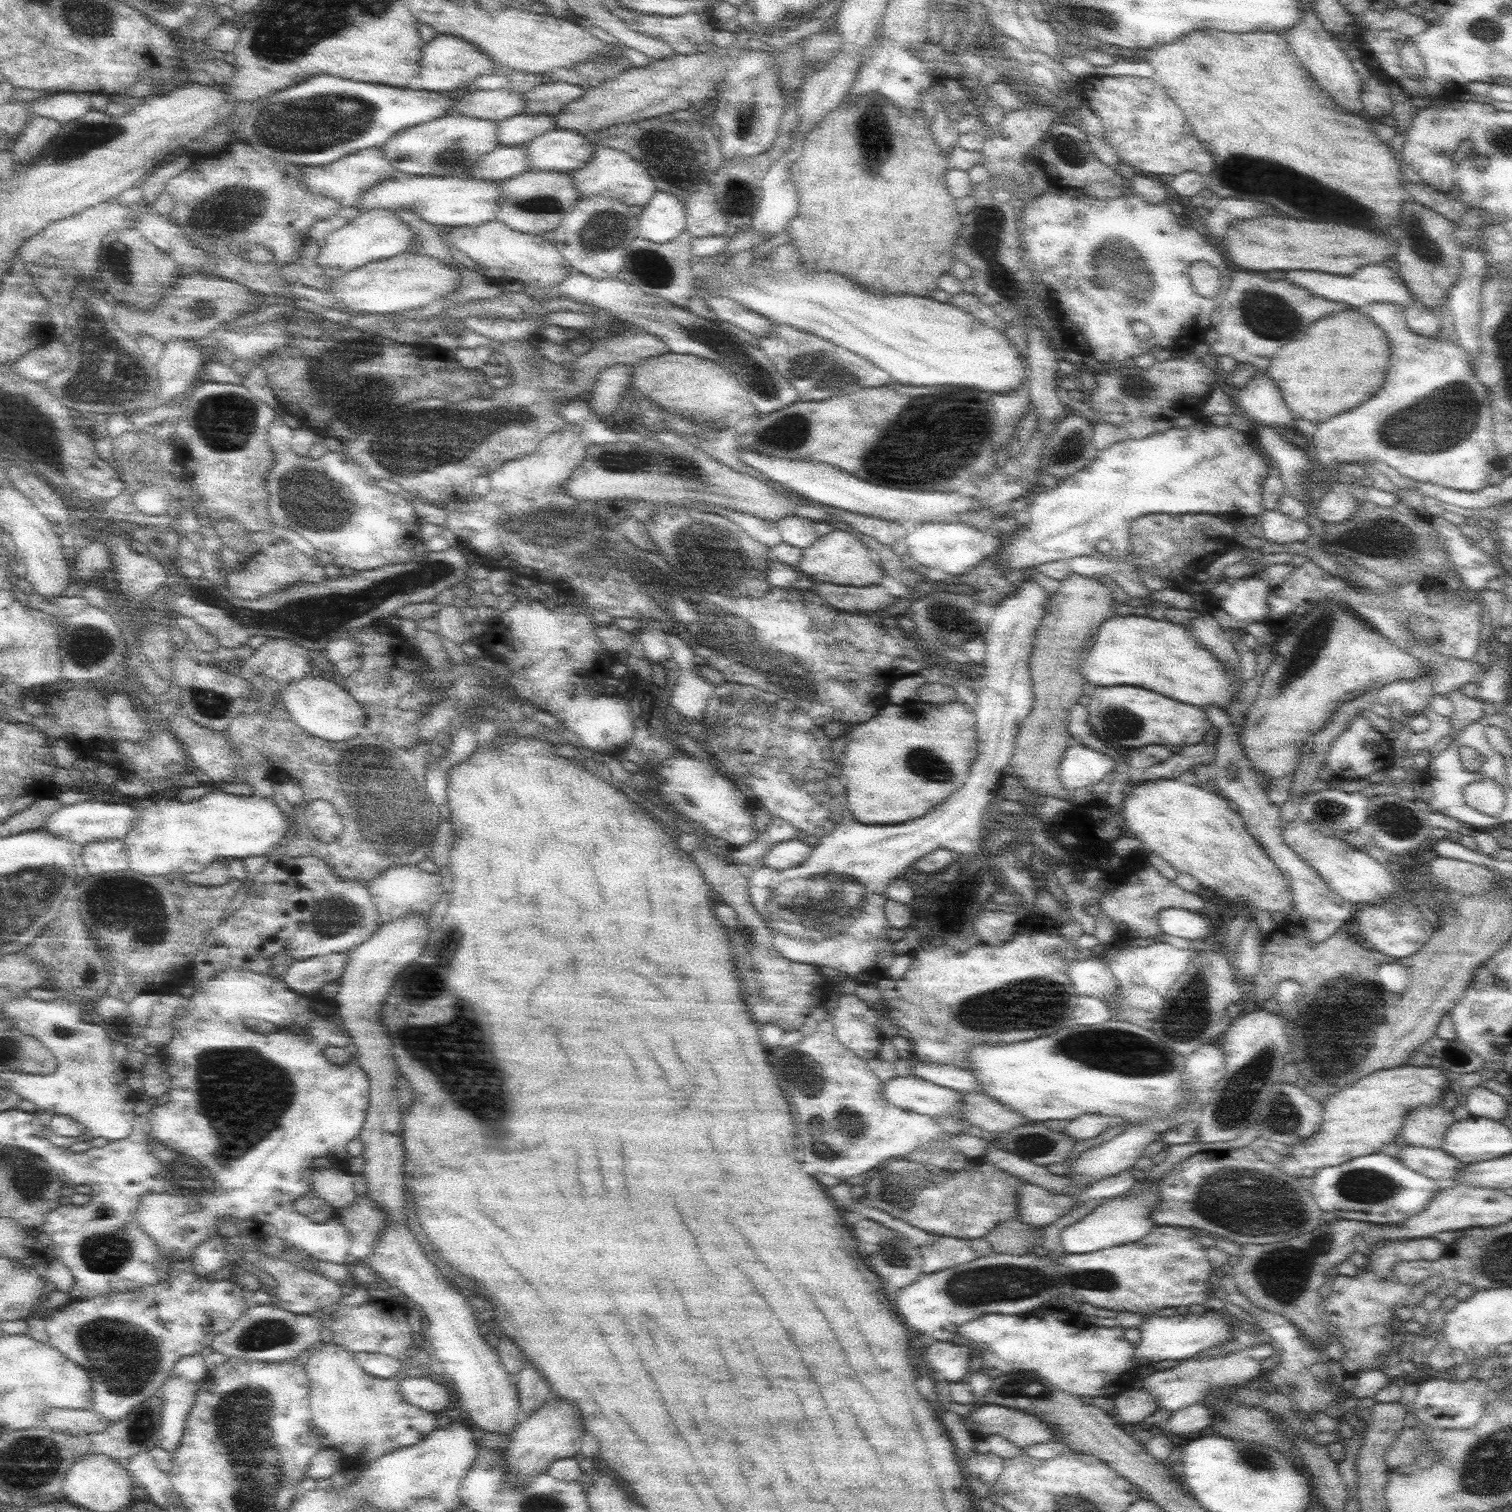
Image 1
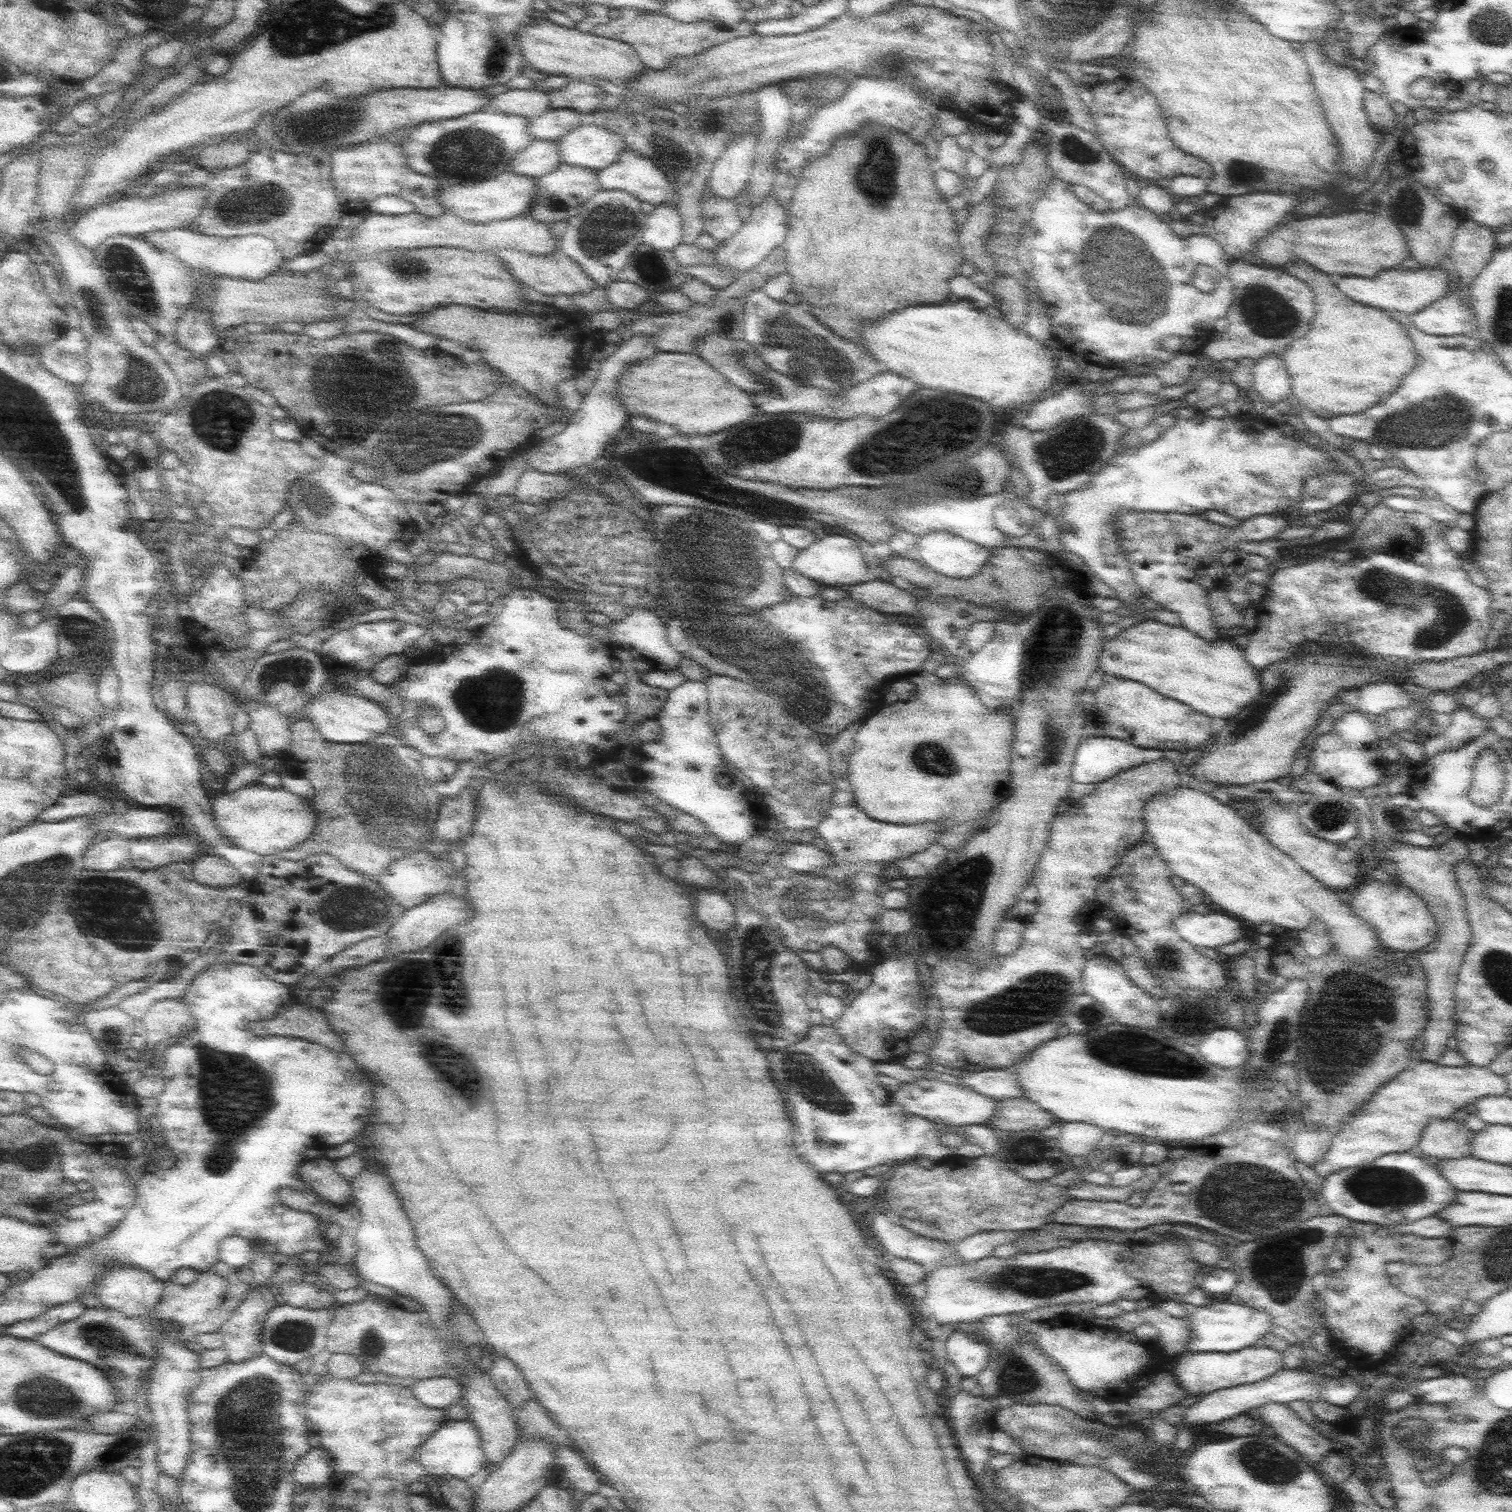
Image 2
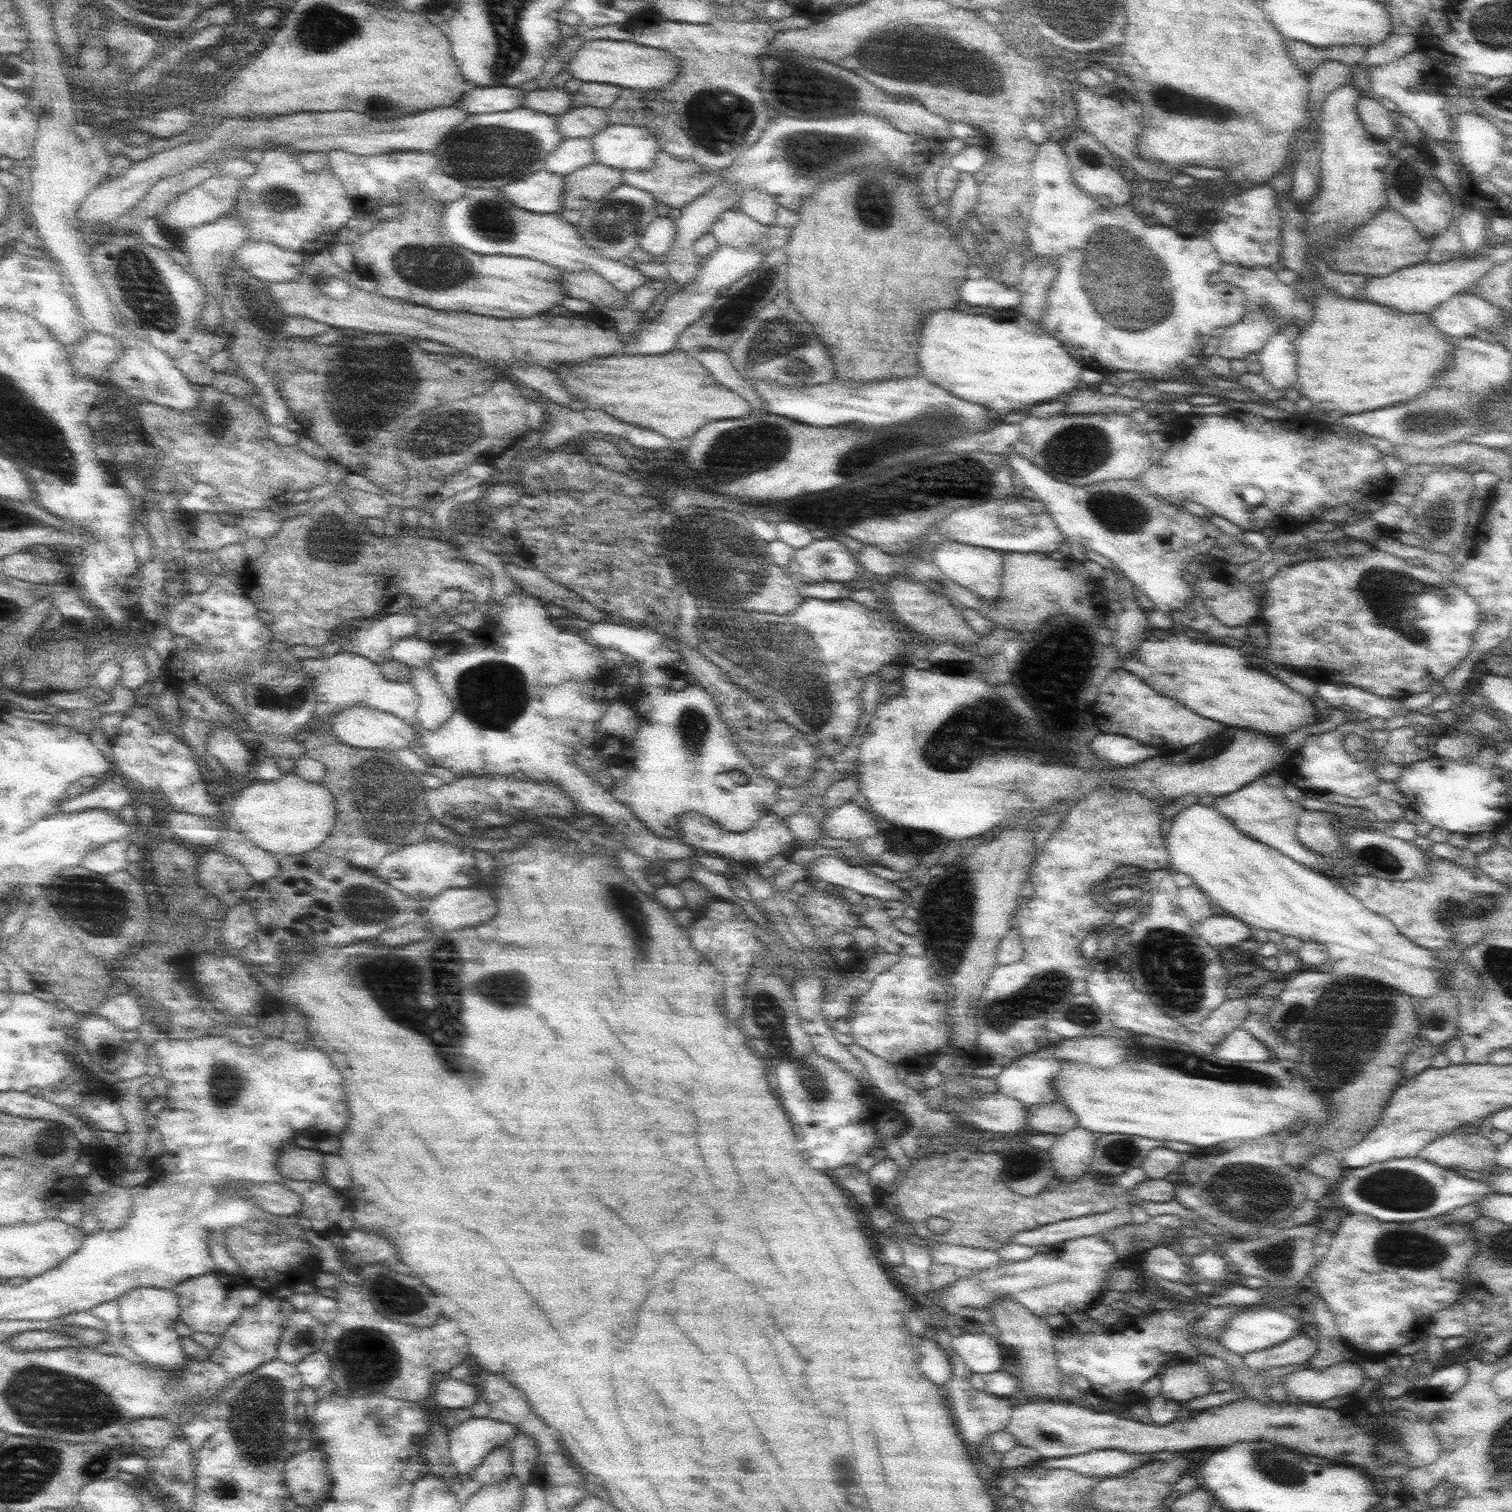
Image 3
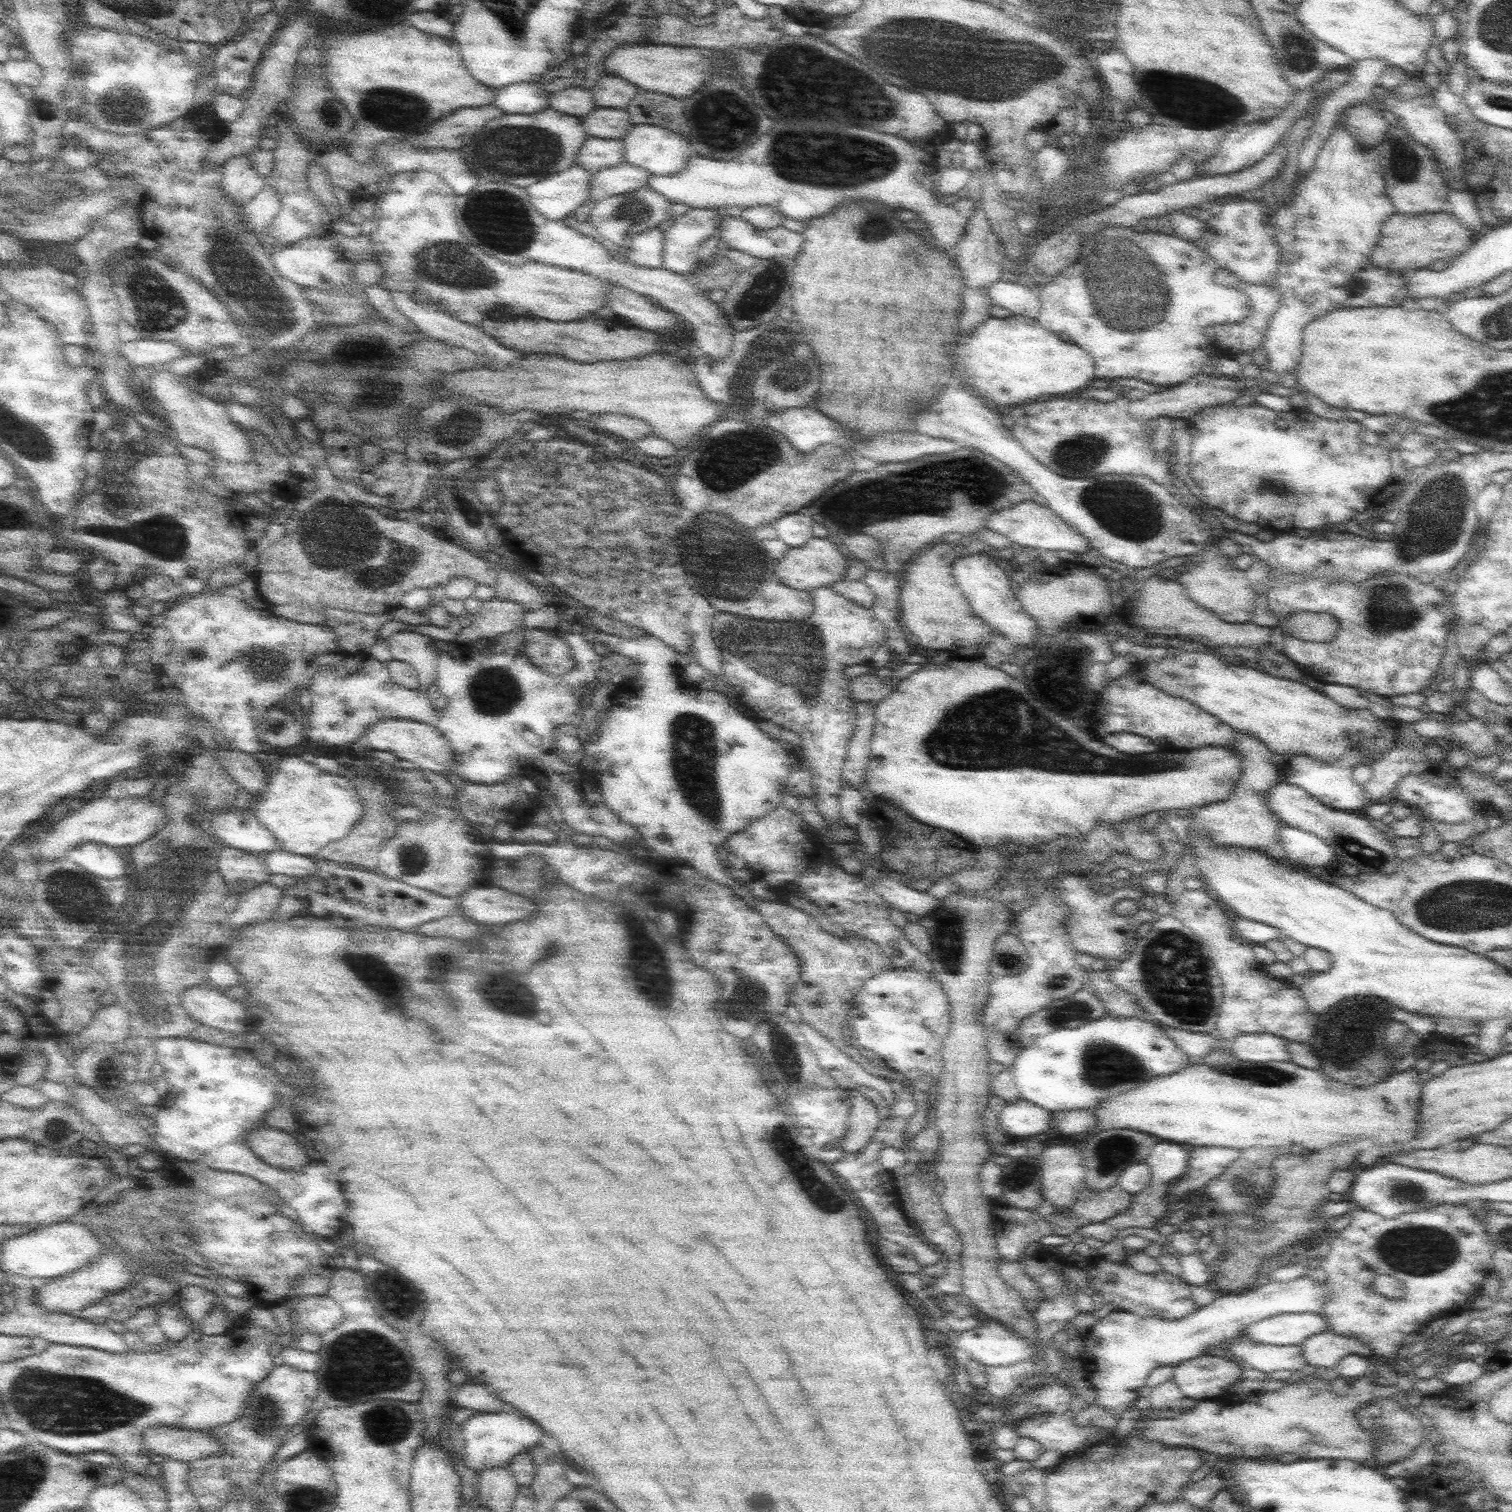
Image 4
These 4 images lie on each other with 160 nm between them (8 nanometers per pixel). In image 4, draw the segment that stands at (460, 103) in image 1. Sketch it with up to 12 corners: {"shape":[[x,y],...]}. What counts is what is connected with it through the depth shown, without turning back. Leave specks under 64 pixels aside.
{"shape":[[571,86],[550,94],[562,114],[586,116],[595,109],[591,90]]}

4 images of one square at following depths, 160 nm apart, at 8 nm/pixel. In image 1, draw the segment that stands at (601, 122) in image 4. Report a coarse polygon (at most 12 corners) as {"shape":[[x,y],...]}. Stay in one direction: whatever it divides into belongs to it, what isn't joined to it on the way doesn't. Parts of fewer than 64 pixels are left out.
{"shape":[[517,114],[498,123],[498,140],[516,146],[556,129],[551,114]]}

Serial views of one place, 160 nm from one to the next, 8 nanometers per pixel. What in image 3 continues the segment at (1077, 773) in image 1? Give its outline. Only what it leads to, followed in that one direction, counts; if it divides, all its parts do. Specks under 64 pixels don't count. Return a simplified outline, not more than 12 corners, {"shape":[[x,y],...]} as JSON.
{"shape":[[1100,734],[1091,749],[1118,767],[1163,753],[1121,734]]}

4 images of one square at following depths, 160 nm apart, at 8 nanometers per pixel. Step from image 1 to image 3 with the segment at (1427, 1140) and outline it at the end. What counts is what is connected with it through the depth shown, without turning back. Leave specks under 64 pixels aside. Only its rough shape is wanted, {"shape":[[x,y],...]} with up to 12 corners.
{"shape":[[1454,1132],[1419,1157],[1444,1168],[1497,1165],[1497,1146],[1481,1132]]}

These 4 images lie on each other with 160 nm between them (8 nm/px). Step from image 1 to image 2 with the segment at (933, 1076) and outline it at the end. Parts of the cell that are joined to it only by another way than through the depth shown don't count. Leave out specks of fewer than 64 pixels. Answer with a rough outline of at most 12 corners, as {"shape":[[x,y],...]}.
{"shape":[[1009,1067],[960,1076],[962,1085],[996,1101],[1022,1097]]}

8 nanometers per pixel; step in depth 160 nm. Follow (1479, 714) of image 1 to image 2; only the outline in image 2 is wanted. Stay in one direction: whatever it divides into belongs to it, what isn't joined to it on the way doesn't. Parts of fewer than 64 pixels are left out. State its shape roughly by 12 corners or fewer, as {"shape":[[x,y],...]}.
{"shape":[[1460,705],[1441,735],[1421,738],[1422,763],[1441,752],[1458,750],[1488,730]]}

